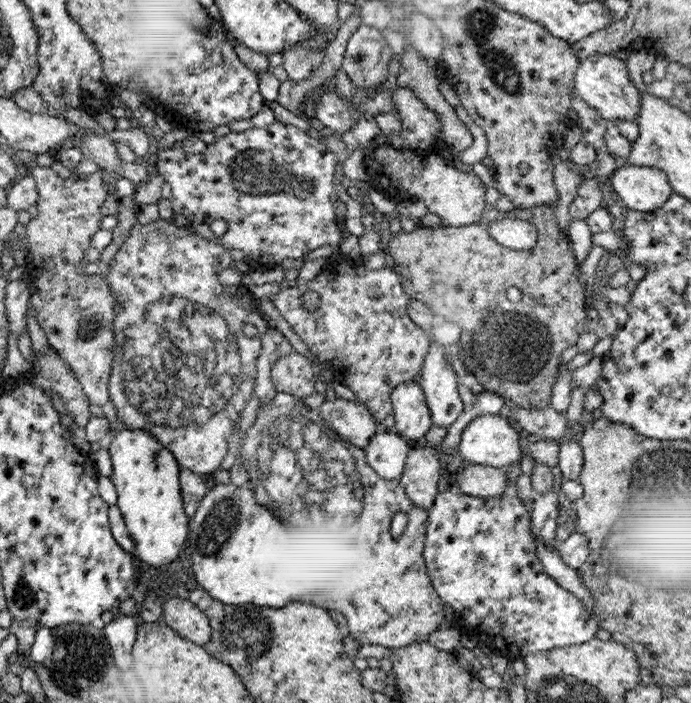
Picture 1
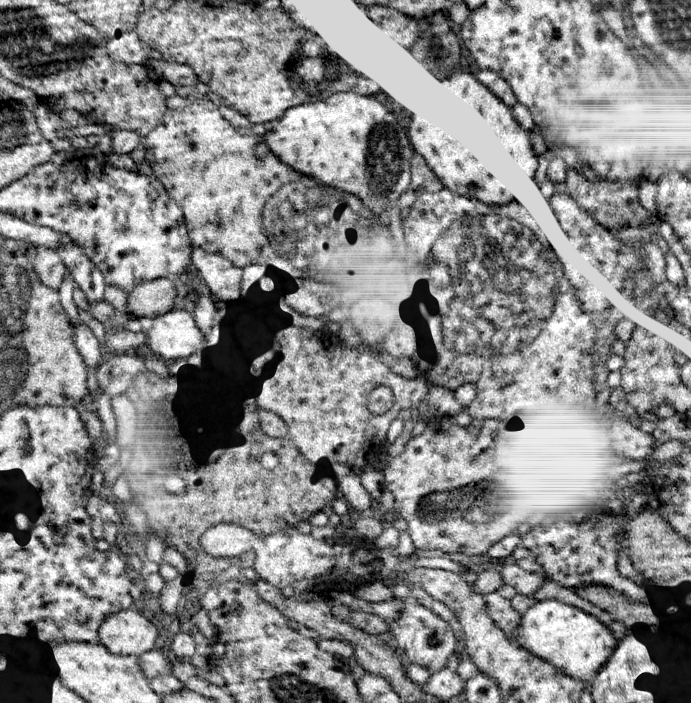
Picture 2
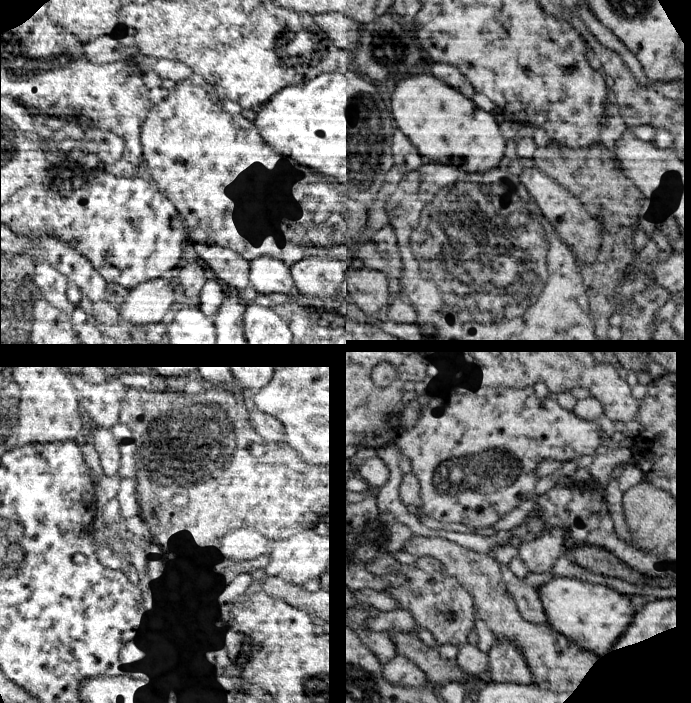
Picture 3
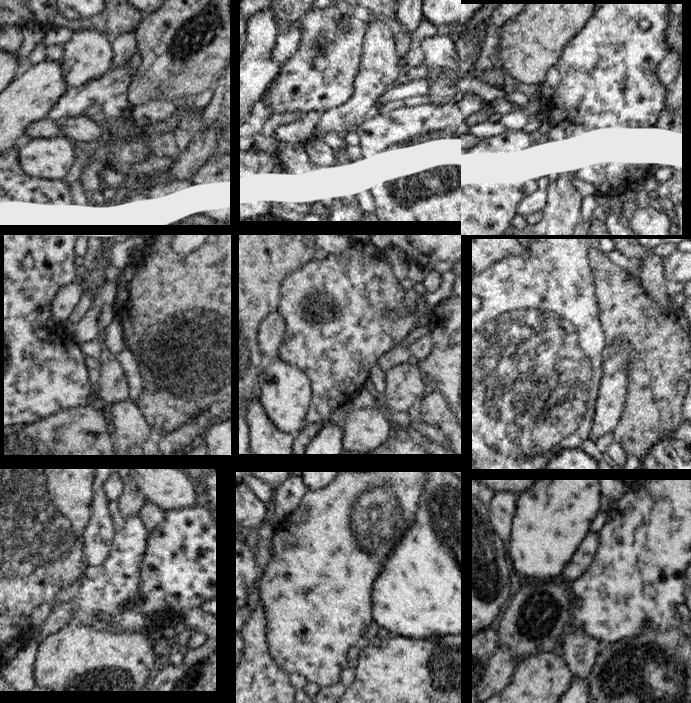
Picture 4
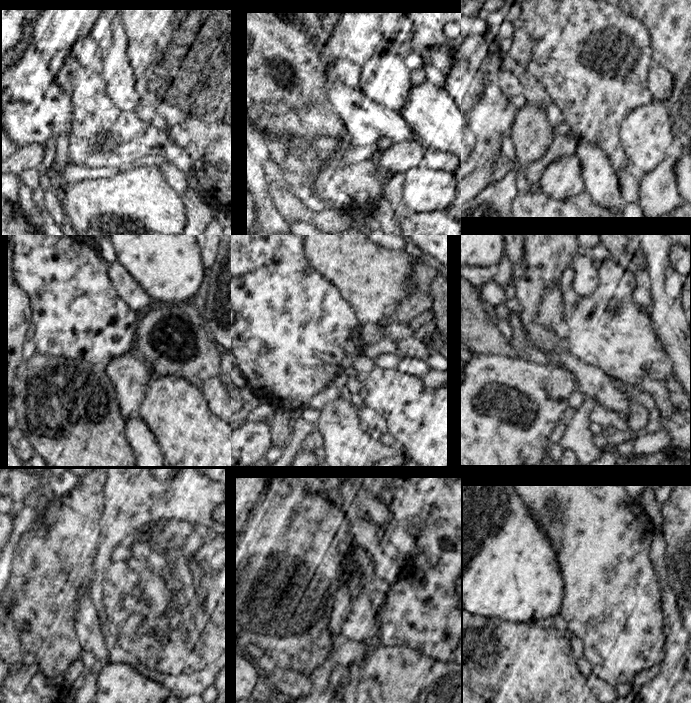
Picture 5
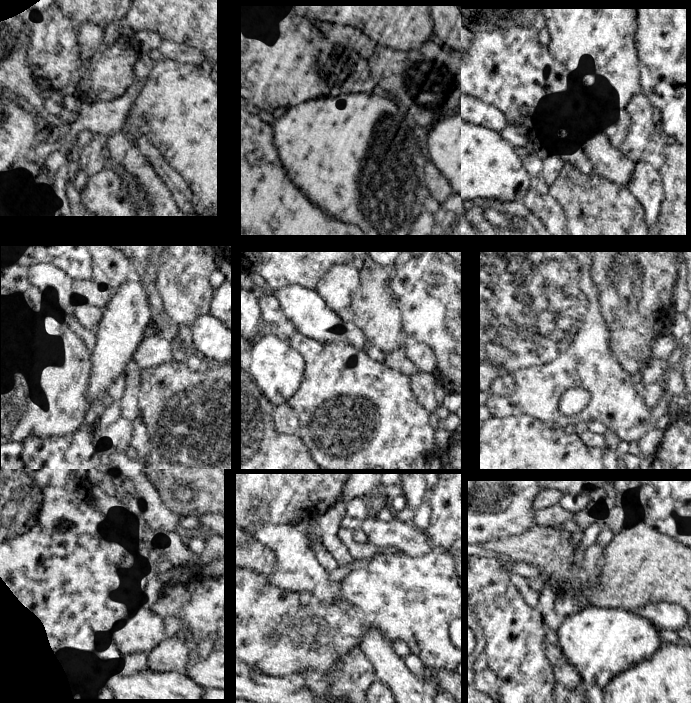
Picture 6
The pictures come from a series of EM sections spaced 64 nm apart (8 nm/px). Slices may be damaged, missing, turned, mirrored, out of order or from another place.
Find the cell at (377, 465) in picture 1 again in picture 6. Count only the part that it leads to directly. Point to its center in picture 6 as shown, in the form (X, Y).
(311, 314)

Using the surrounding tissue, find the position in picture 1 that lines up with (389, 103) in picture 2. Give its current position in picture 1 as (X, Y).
(192, 572)

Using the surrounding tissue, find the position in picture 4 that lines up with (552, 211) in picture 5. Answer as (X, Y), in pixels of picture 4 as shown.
(375, 485)

